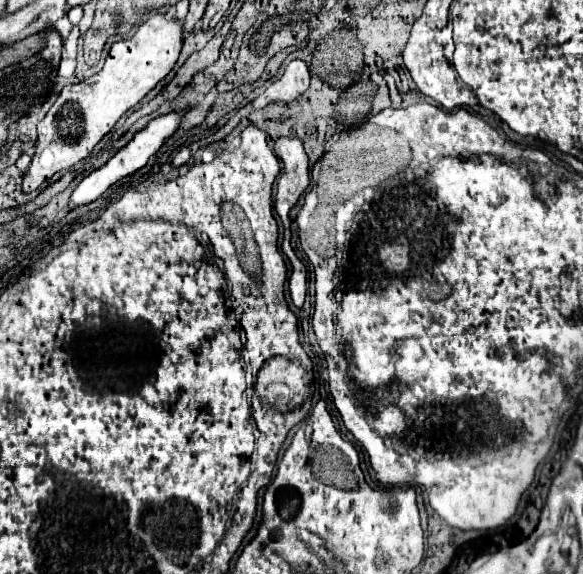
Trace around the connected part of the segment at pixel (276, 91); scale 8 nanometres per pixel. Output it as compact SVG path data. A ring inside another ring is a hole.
M291 60L285 66L285 72L281 78L277 78L267 90L253 101L255 110L262 109L275 100L281 102L291 102L299 98L307 88L309 88L309 68L303 60Z

